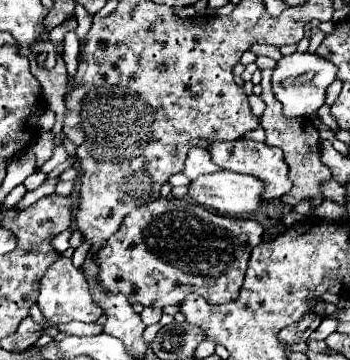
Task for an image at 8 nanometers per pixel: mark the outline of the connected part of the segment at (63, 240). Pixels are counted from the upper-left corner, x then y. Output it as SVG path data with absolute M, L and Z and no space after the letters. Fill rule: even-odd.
M65 230L65 232L57 234L57 238L51 240L51 246L53 246L53 250L55 250L57 254L63 254L63 252L69 248L69 236L71 236L71 232L73 232L73 230Z

